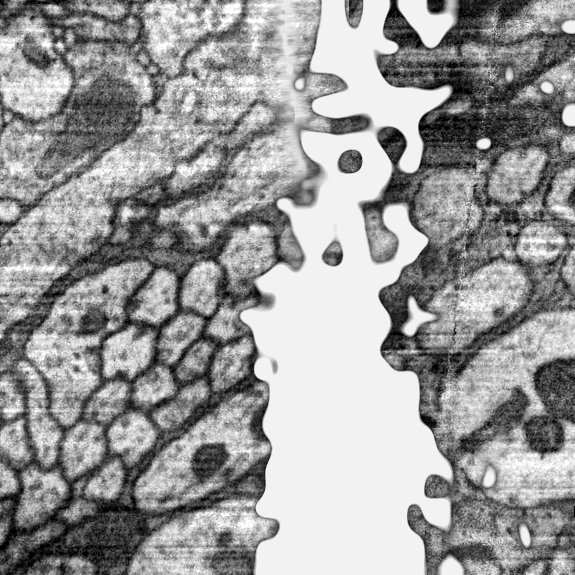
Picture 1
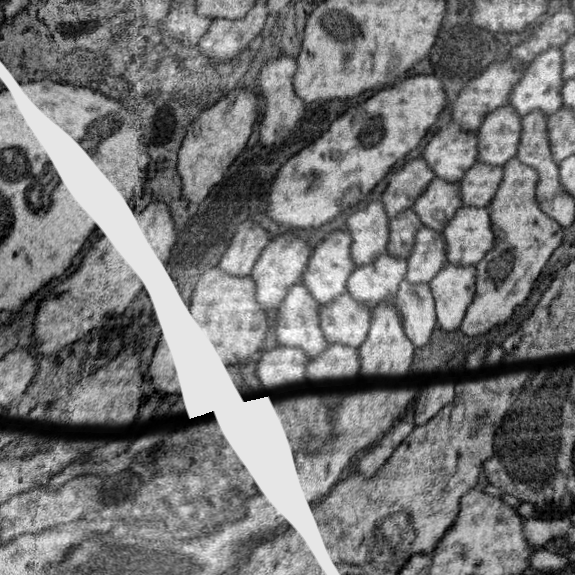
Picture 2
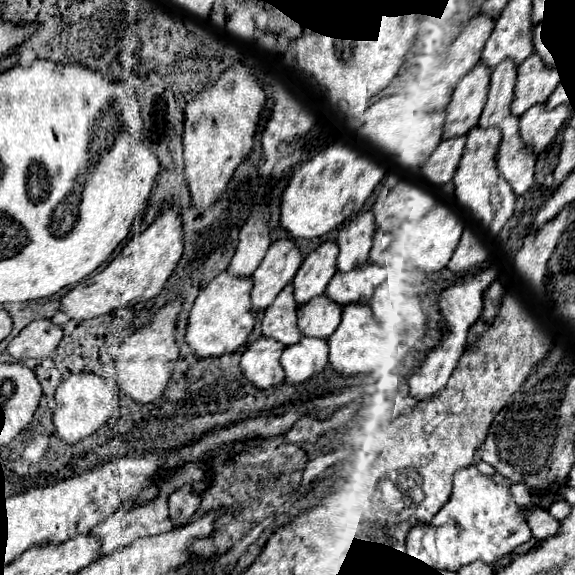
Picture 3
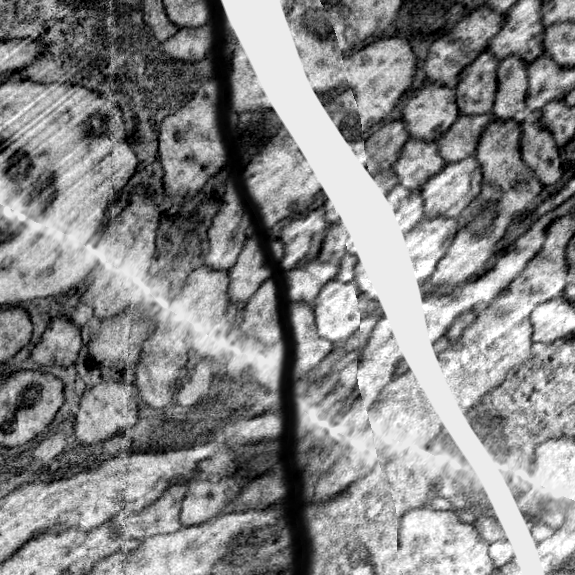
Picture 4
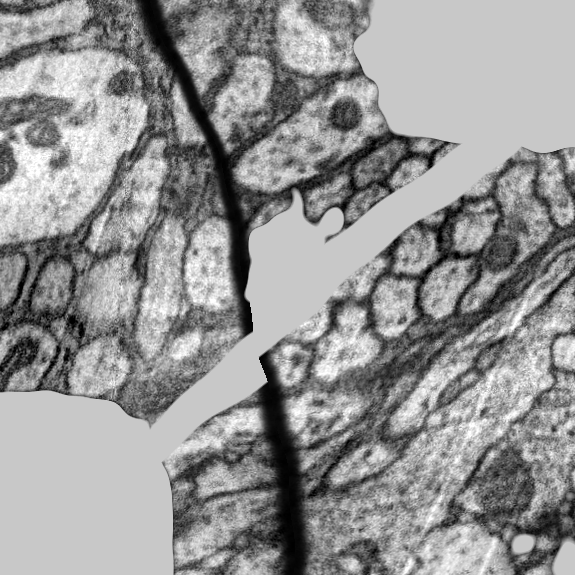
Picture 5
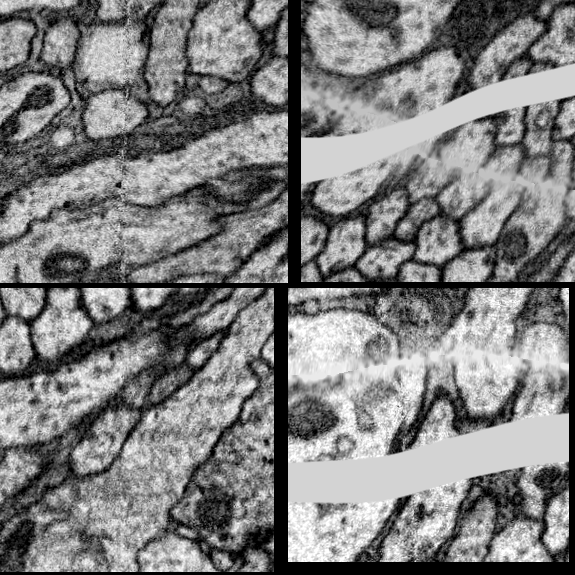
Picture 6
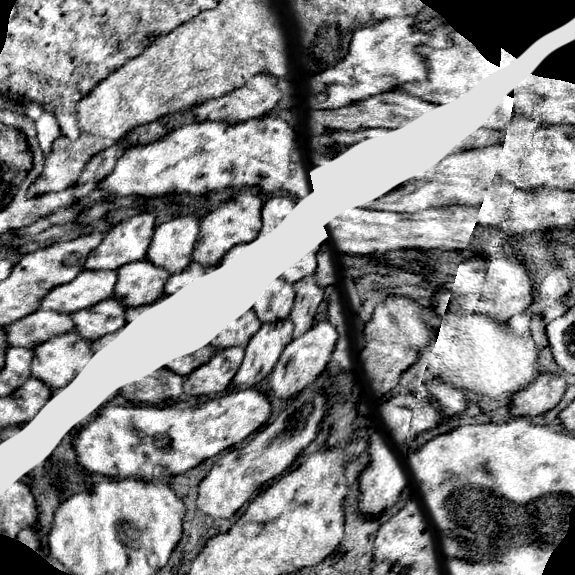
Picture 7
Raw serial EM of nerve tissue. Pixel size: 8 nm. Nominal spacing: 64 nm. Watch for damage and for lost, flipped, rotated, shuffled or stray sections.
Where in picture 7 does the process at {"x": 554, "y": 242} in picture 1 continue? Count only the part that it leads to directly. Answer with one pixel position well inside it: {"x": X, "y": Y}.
{"x": 538, "y": 397}

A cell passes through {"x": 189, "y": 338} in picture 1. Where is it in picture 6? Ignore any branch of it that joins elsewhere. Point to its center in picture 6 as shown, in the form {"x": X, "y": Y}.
{"x": 438, "y": 241}

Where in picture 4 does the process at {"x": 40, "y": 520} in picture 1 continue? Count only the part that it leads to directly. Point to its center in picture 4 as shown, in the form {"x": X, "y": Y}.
{"x": 522, "y": 33}

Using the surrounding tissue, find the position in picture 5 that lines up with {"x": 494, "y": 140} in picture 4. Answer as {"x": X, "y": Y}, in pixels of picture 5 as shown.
{"x": 505, "y": 183}

